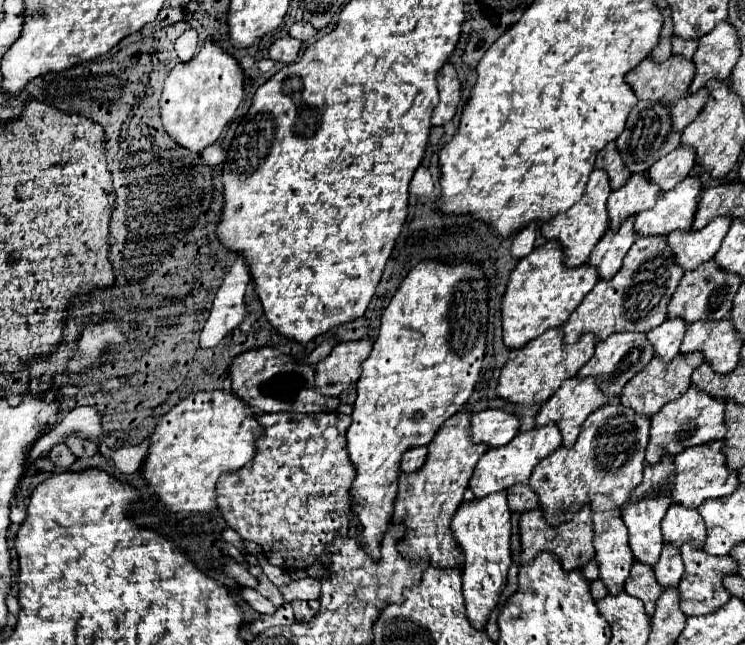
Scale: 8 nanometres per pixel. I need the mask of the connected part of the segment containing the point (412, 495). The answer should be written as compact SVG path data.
M461 409L457 415L449 417L427 445L427 463L421 467L421 471L399 475L393 519L397 523L405 523L405 543L409 543L409 557L415 561L429 559L429 563L435 567L463 567L463 551L455 537L449 535L449 523L455 509L463 501L463 493L479 457L489 449L485 443L473 443L469 437L471 417L473 411L469 409Z

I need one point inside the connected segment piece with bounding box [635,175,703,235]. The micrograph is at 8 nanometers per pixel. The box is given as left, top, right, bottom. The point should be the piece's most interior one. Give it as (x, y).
(675, 208)

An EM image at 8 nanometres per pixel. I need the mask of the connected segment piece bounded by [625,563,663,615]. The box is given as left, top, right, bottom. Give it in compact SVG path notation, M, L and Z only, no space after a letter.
M633 563L629 579L625 581L625 593L643 601L647 615L653 615L655 601L663 593L663 587L653 579L653 567L645 567L645 563Z

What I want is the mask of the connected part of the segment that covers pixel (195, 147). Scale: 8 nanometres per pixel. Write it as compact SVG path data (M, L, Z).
M207 37L201 51L187 63L177 63L167 79L165 79L165 89L161 95L161 121L165 131L183 147L187 147L189 151L203 151L207 145L213 145L217 141L217 137L223 133L225 125L233 119L239 103L243 99L243 69L239 65L239 61L227 53L223 47L219 47L219 43L213 37Z

